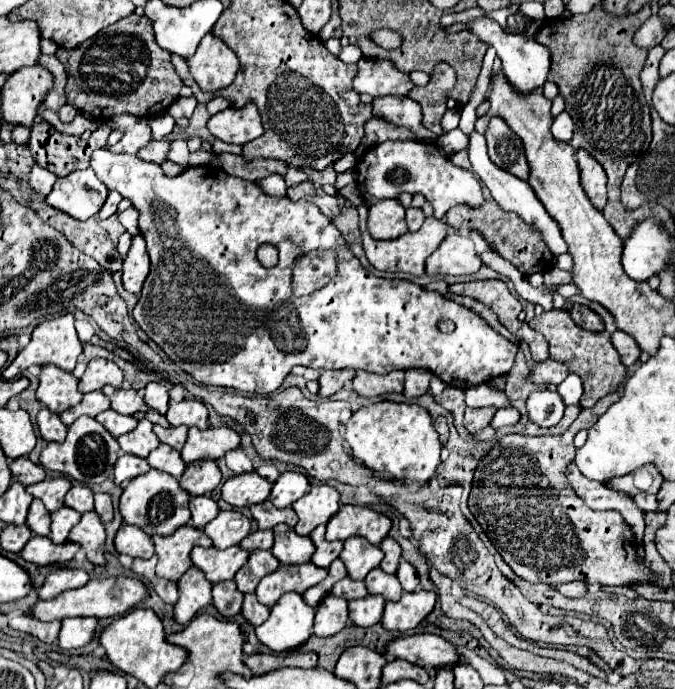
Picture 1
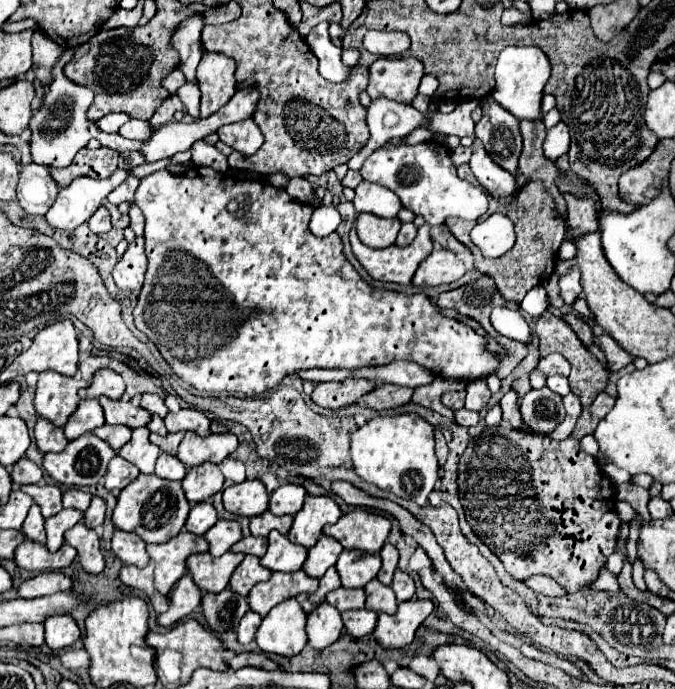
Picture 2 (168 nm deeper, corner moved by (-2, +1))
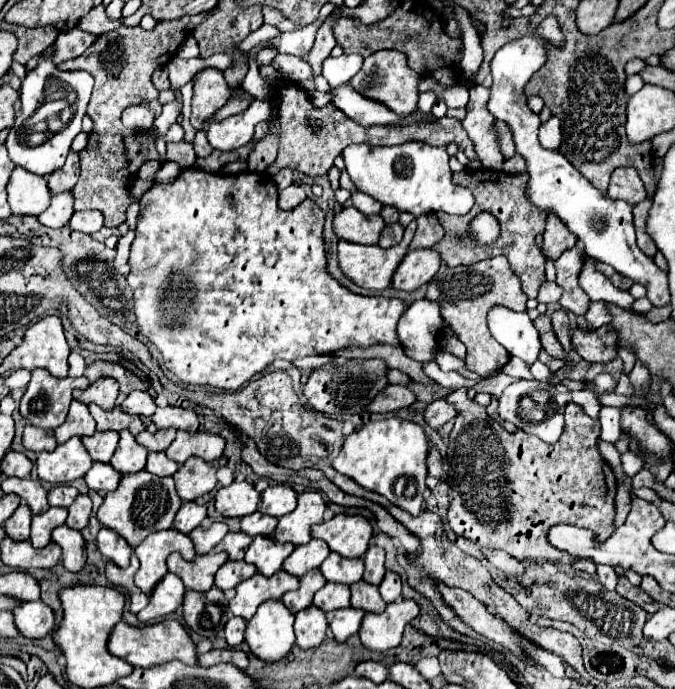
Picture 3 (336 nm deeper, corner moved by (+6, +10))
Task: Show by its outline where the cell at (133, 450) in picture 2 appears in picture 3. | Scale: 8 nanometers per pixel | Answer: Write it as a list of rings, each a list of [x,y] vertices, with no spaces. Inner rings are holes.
[[[123,430],[119,446],[109,464],[121,474],[133,474],[133,472],[139,472],[145,468],[147,454],[149,452],[143,450],[143,446],[139,446],[135,442],[135,438],[131,438],[131,434],[127,434],[127,430]]]

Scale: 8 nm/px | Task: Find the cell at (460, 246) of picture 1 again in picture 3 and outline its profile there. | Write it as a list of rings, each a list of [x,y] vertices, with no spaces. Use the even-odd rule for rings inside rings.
[[[423,248],[423,250],[411,250],[403,256],[403,262],[397,266],[391,286],[395,290],[405,290],[413,292],[427,284],[439,270],[441,258],[435,254],[433,248]]]

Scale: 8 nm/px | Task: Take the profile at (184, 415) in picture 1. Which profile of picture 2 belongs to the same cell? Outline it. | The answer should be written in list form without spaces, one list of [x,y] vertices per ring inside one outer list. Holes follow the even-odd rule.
[[[181,409],[179,413],[169,413],[165,417],[165,427],[169,433],[175,431],[195,431],[197,435],[205,437],[209,433],[209,419],[199,409]]]

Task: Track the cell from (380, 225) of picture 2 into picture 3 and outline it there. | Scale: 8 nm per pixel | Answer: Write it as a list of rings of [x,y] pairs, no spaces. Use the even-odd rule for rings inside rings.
[[[355,206],[343,208],[333,218],[333,232],[339,240],[353,244],[377,244],[385,222],[381,216],[365,216]]]

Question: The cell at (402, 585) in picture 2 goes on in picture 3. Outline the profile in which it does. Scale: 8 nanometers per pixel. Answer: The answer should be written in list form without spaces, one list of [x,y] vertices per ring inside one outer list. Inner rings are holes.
[[[387,572],[381,586],[379,586],[379,592],[387,604],[399,600],[401,598],[401,578],[395,572]]]

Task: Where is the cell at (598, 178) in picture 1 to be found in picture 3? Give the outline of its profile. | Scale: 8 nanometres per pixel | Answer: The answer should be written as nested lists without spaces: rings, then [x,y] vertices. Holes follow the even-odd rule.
[[[547,218],[547,226],[545,226],[545,234],[543,234],[543,256],[547,260],[557,260],[565,250],[569,250],[571,246],[575,246],[575,236],[563,226],[563,222],[559,222],[559,218]]]

